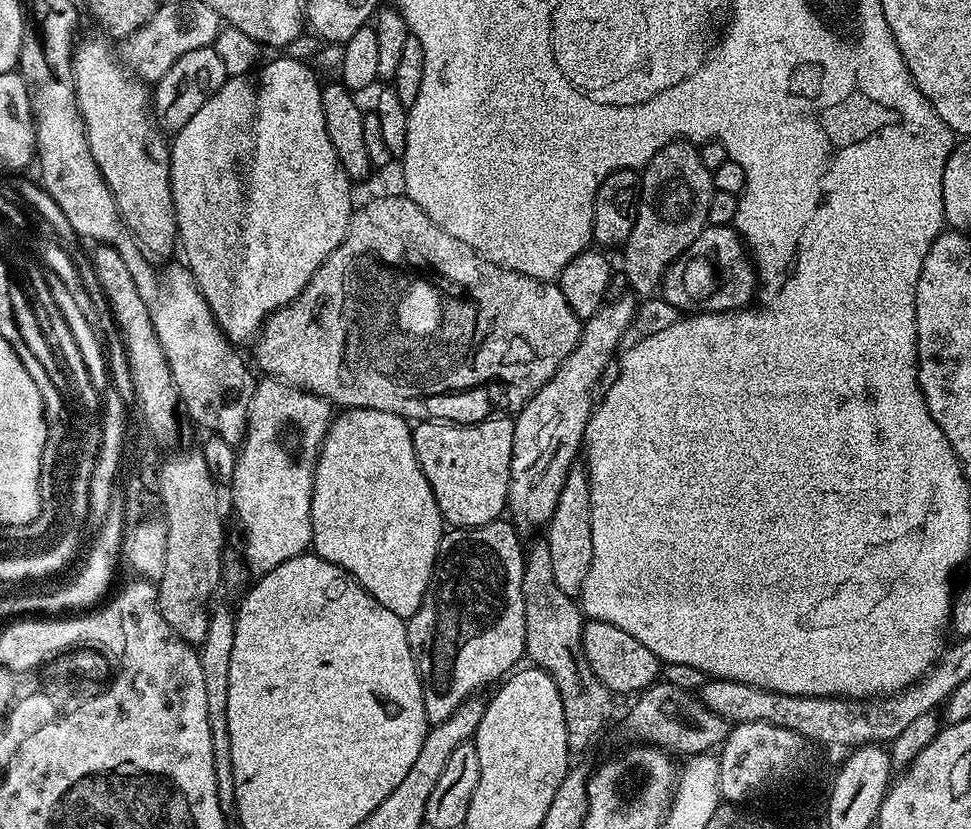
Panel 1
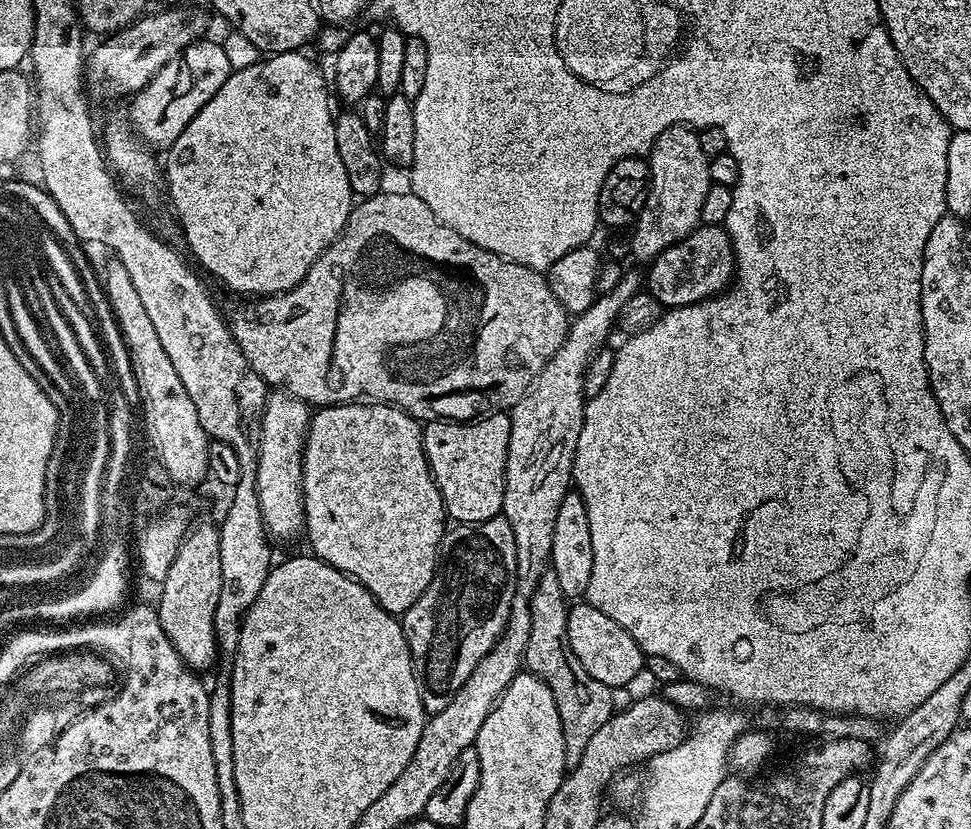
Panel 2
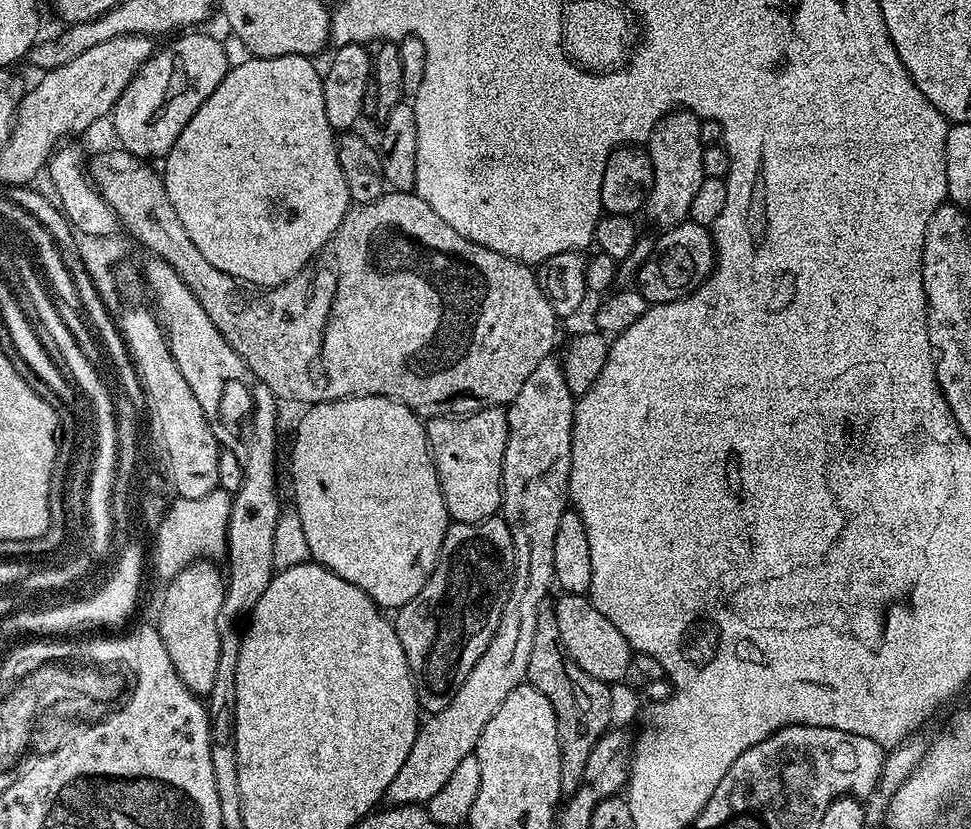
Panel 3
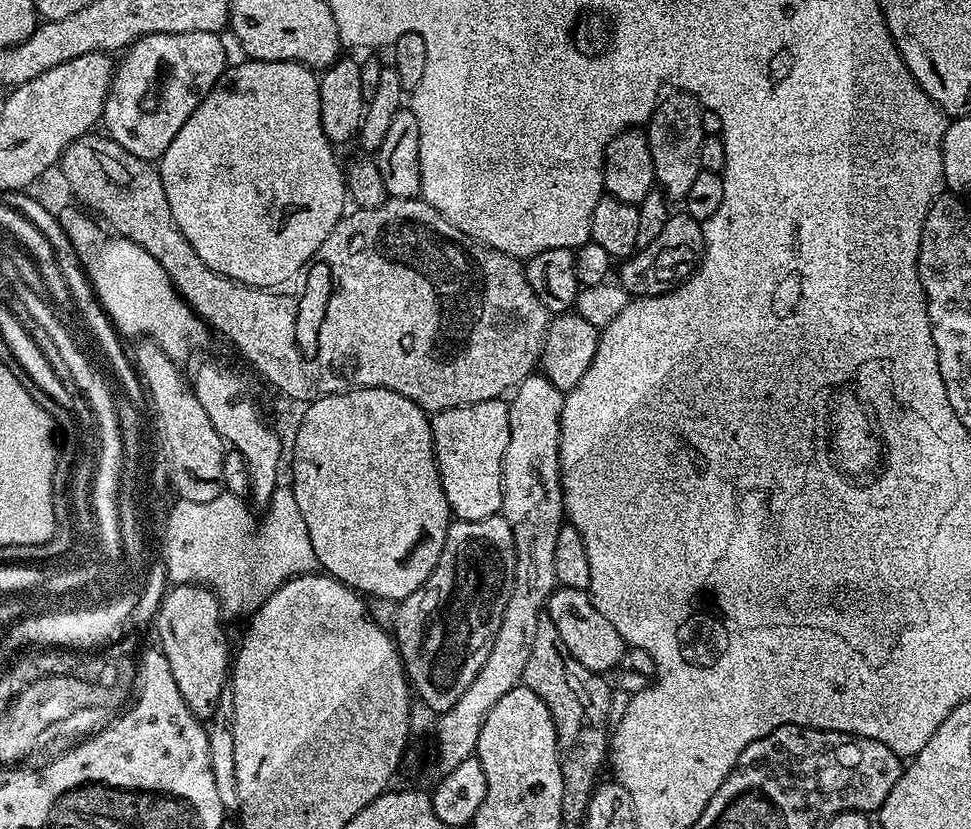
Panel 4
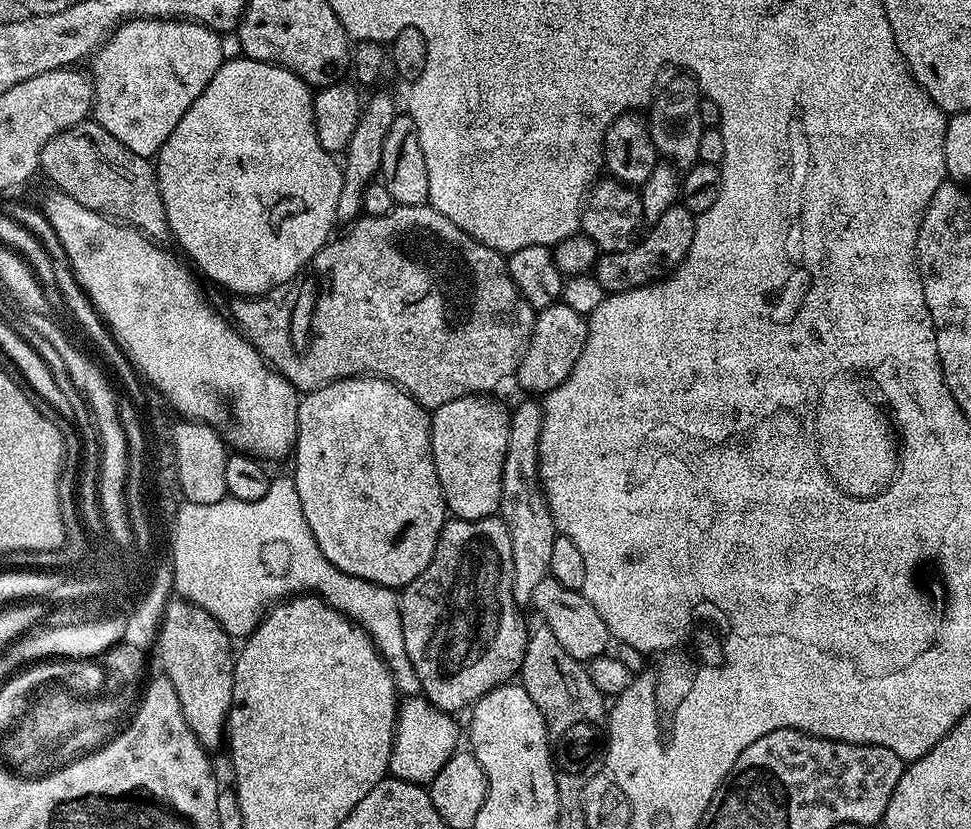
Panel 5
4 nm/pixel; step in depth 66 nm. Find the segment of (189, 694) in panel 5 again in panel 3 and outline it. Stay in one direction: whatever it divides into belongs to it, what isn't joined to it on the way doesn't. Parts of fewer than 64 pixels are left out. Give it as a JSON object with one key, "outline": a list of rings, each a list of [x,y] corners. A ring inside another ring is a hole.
{"outline":[[[211,559],[196,560],[163,585],[160,613],[154,626],[160,631],[160,644],[166,646],[178,678],[196,696],[207,697],[214,687],[214,674],[218,671],[218,610],[222,610],[225,577],[215,568]]]}

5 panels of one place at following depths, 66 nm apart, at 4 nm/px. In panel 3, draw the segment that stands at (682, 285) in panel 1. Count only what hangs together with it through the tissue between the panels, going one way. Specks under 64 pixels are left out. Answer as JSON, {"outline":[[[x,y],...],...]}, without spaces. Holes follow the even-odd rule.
{"outline":[[[685,220],[672,228],[663,229],[656,236],[656,245],[636,275],[634,284],[649,305],[674,302],[689,296],[703,280],[707,280],[716,265],[716,244],[711,231],[703,224]]]}

